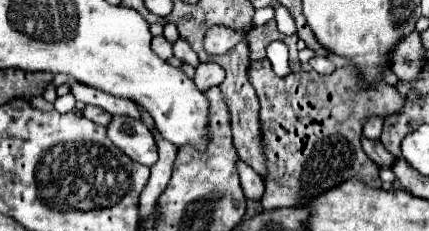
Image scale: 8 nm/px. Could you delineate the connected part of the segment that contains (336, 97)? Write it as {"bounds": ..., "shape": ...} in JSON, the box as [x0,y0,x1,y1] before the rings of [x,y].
{"bounds":[248,59,402,211],"shape":[[[262,59],[256,63],[252,61],[248,67],[248,79],[260,99],[260,119],[262,119],[262,131],[266,141],[268,177],[266,177],[266,191],[260,201],[264,211],[282,209],[282,207],[298,207],[306,199],[318,197],[348,179],[360,179],[362,183],[376,189],[382,187],[382,181],[378,175],[380,169],[362,151],[360,129],[368,117],[372,115],[384,117],[392,109],[396,111],[402,105],[402,97],[398,95],[394,85],[388,85],[384,81],[368,83],[360,75],[356,65],[336,69],[332,75],[318,75],[316,71],[306,71],[302,73],[302,77],[300,73],[290,73],[286,79],[280,79],[274,75],[268,59]]]}

